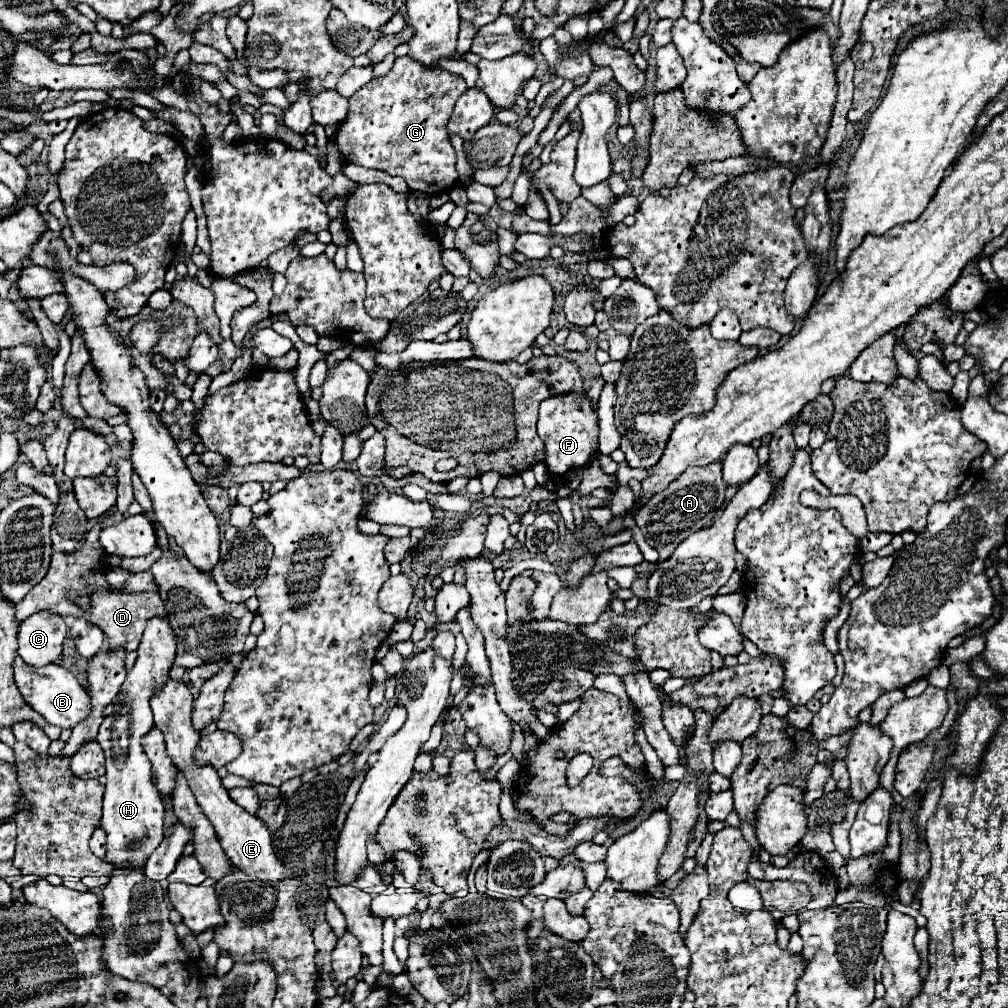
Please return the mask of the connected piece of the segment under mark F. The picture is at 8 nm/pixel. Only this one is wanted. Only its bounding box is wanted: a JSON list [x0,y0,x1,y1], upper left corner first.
[538,394,598,476]

